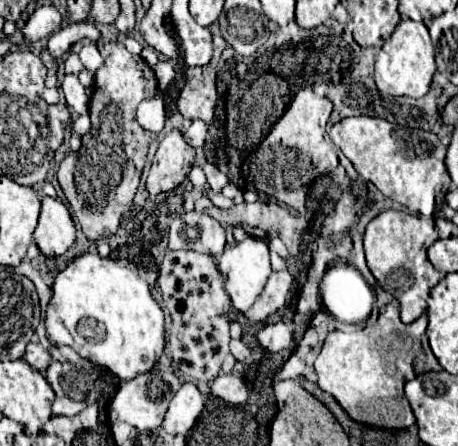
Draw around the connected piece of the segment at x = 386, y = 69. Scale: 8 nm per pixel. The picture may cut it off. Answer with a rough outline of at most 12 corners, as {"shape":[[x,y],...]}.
{"shape":[[401,20],[375,54],[382,95],[421,98],[435,74],[423,22]]}

